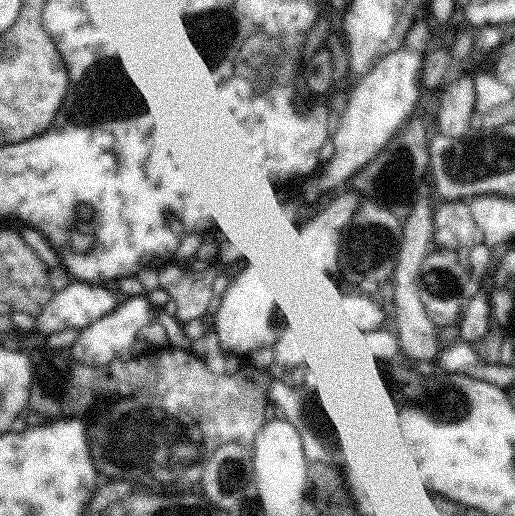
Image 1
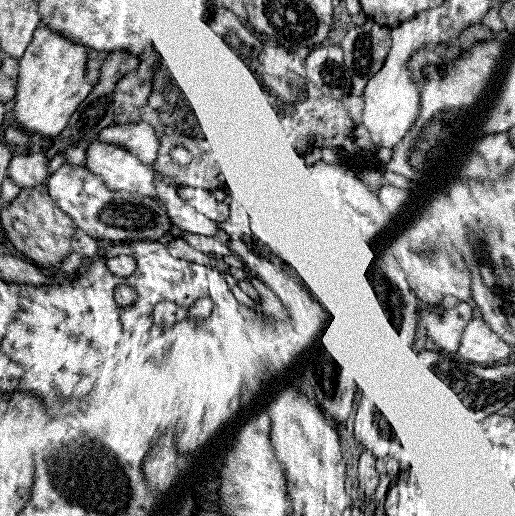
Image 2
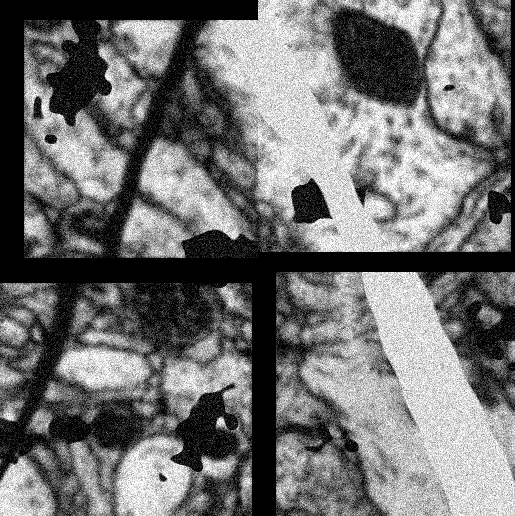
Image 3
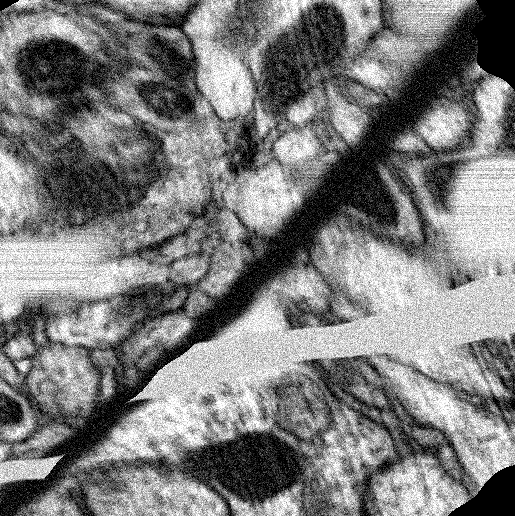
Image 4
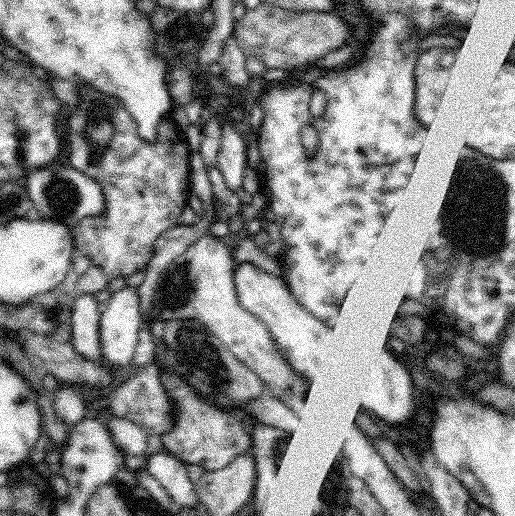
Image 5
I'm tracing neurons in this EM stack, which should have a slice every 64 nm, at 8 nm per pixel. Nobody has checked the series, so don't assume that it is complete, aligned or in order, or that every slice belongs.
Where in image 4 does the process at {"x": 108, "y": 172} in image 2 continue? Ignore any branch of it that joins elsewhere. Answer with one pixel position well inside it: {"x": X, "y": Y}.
{"x": 113, "y": 277}

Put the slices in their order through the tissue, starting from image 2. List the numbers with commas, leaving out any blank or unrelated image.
2, 4, 1, 5, 3

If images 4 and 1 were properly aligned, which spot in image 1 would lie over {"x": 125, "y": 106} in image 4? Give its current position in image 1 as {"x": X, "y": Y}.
{"x": 201, "y": 485}

